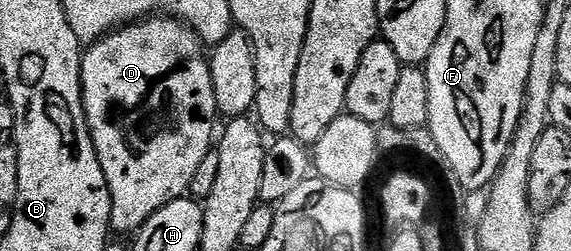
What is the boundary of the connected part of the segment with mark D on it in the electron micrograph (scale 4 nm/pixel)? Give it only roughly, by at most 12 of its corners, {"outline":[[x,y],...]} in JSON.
{"outline":[[194,27],[91,41],[82,107],[110,224],[190,189],[216,138]]}

